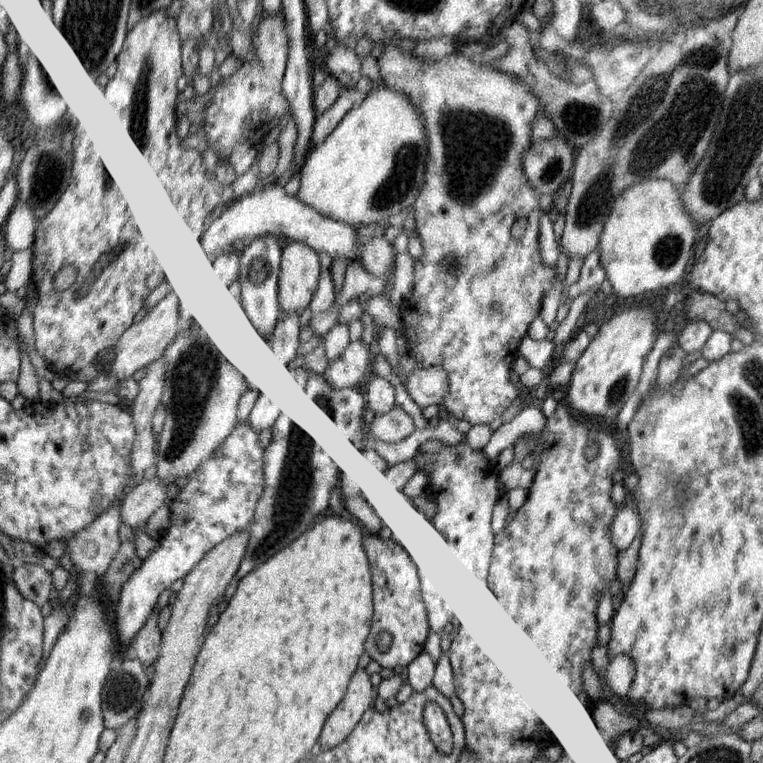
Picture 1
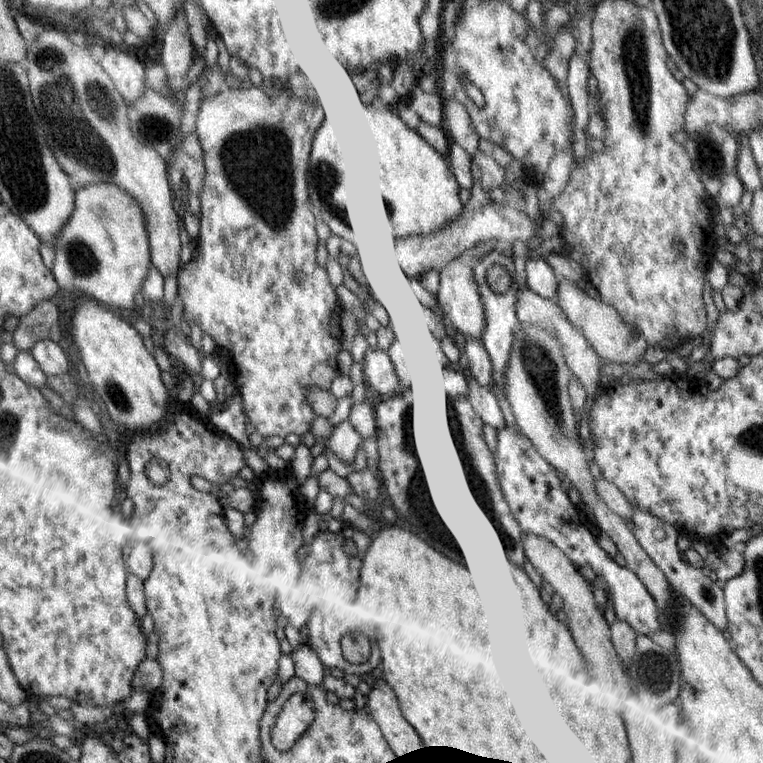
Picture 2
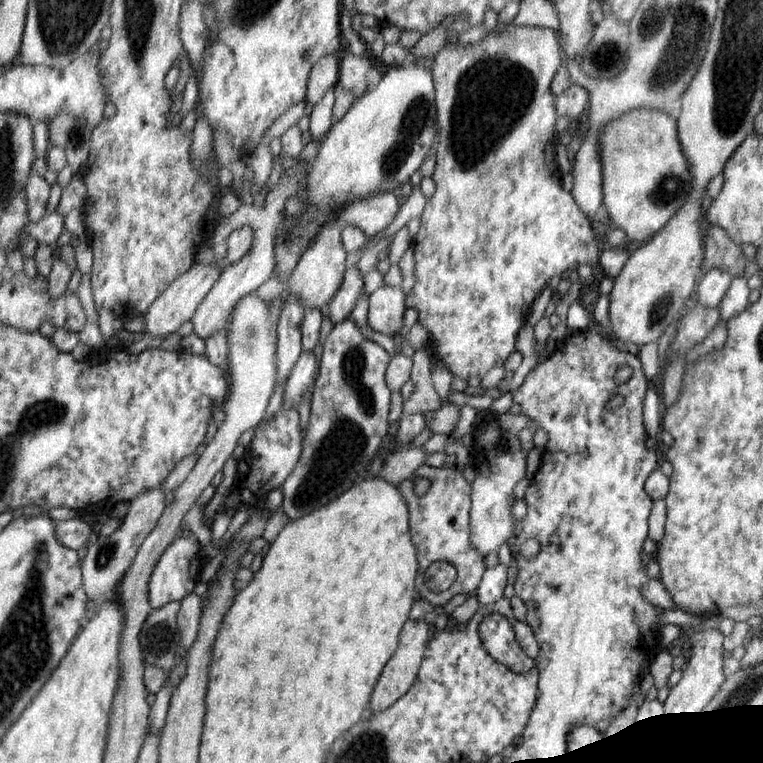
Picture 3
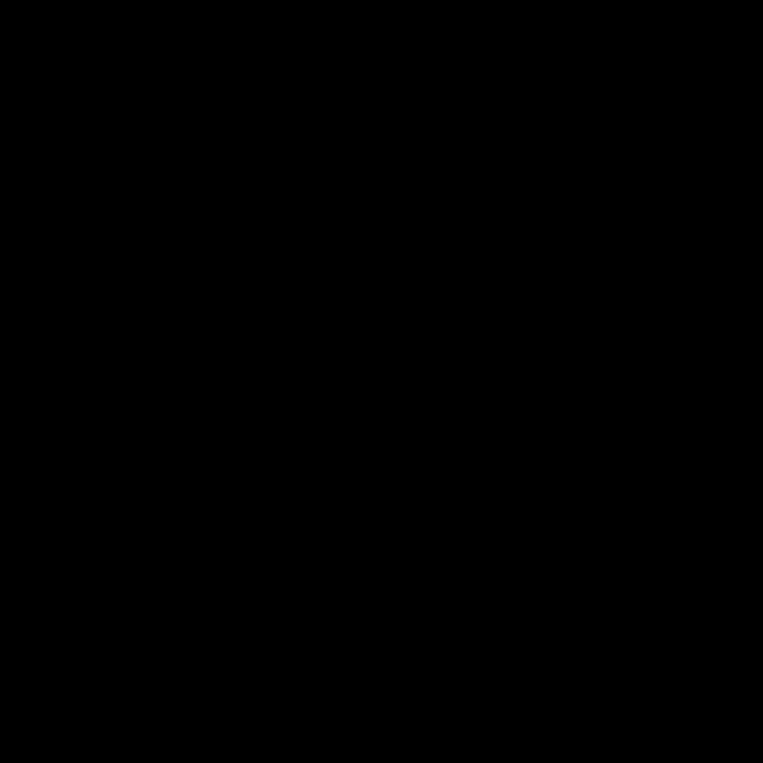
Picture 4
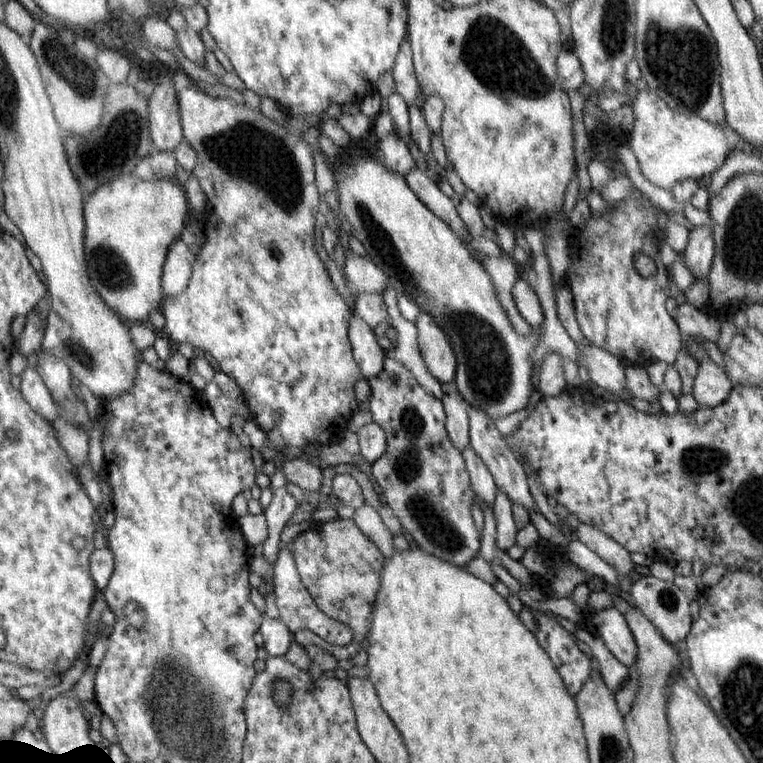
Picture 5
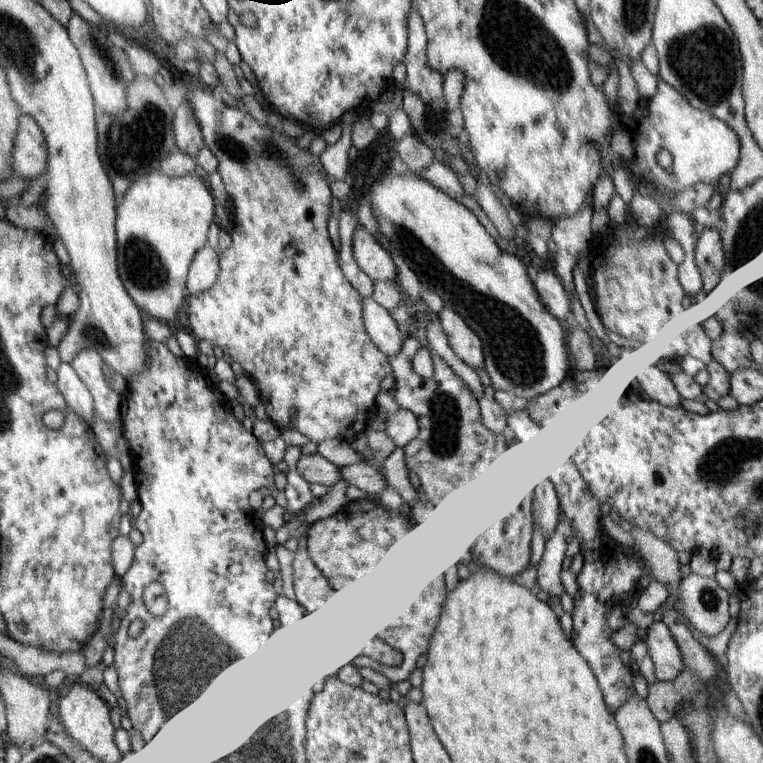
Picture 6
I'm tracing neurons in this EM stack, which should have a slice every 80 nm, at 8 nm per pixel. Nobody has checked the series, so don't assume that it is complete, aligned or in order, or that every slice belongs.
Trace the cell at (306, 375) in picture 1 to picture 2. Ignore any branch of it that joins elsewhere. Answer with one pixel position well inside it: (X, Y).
(484, 402)

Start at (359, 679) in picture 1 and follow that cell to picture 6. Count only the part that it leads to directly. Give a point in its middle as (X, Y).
(431, 758)

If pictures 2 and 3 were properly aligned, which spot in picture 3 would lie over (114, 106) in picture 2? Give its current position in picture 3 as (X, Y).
(636, 33)

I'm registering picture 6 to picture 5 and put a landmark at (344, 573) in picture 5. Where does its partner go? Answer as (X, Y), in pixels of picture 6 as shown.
(366, 557)

